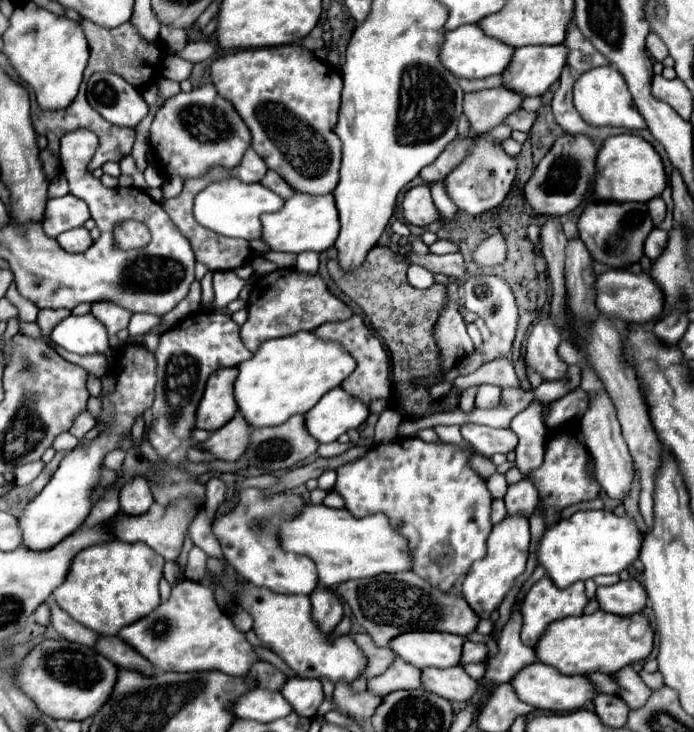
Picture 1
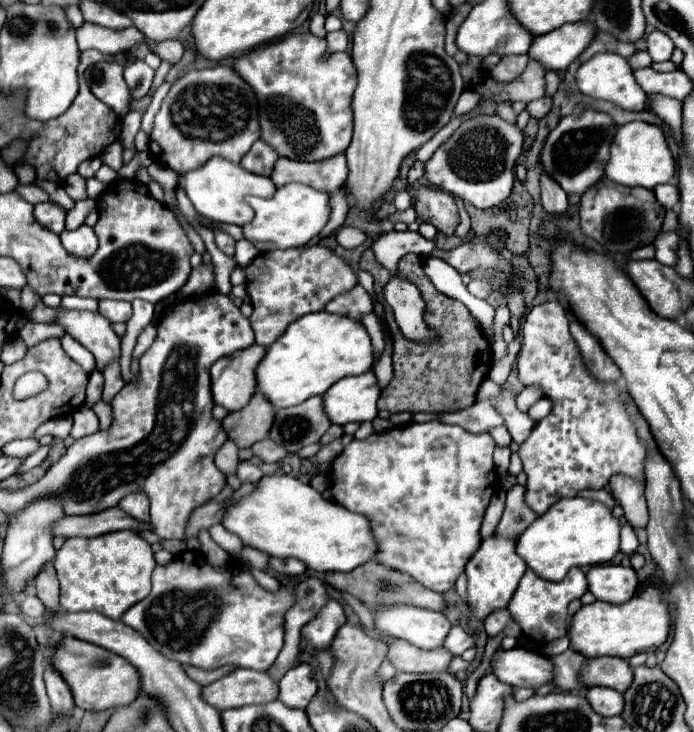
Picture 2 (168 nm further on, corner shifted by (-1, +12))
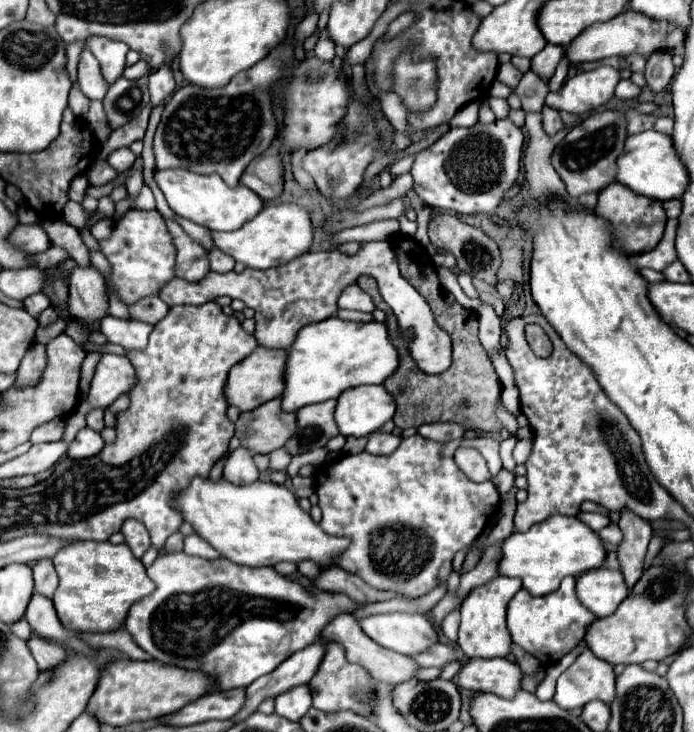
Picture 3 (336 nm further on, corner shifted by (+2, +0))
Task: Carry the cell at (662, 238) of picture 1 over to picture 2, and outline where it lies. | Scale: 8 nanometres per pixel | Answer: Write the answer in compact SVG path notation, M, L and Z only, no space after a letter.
M660 230L654 240L654 248L656 248L656 260L660 264L666 266L676 264L676 232Z

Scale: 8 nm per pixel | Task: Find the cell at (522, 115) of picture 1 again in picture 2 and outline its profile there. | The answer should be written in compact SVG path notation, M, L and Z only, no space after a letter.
M540 98L540 100L532 100L526 104L526 110L530 112L532 118L544 118L548 112L550 112L550 106L552 106L552 100L550 98Z

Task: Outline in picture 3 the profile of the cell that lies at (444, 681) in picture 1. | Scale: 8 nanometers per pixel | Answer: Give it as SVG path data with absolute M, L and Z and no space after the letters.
M341 614L341 616L337 616L333 622L329 622L329 624L321 630L319 636L321 636L323 640L341 644L341 646L345 648L347 660L353 662L353 664L363 666L363 668L373 676L373 680L377 680L377 682L385 682L385 684L395 686L395 684L401 684L401 682L405 682L405 680L411 680L411 678L415 676L415 670L419 668L417 664L413 664L413 660L411 660L409 656L401 656L401 654L397 654L397 652L393 652L393 650L389 650L389 648L383 648L383 646L379 646L377 642L369 640L369 636L365 636L365 632L361 632L359 622L357 622L351 614Z

